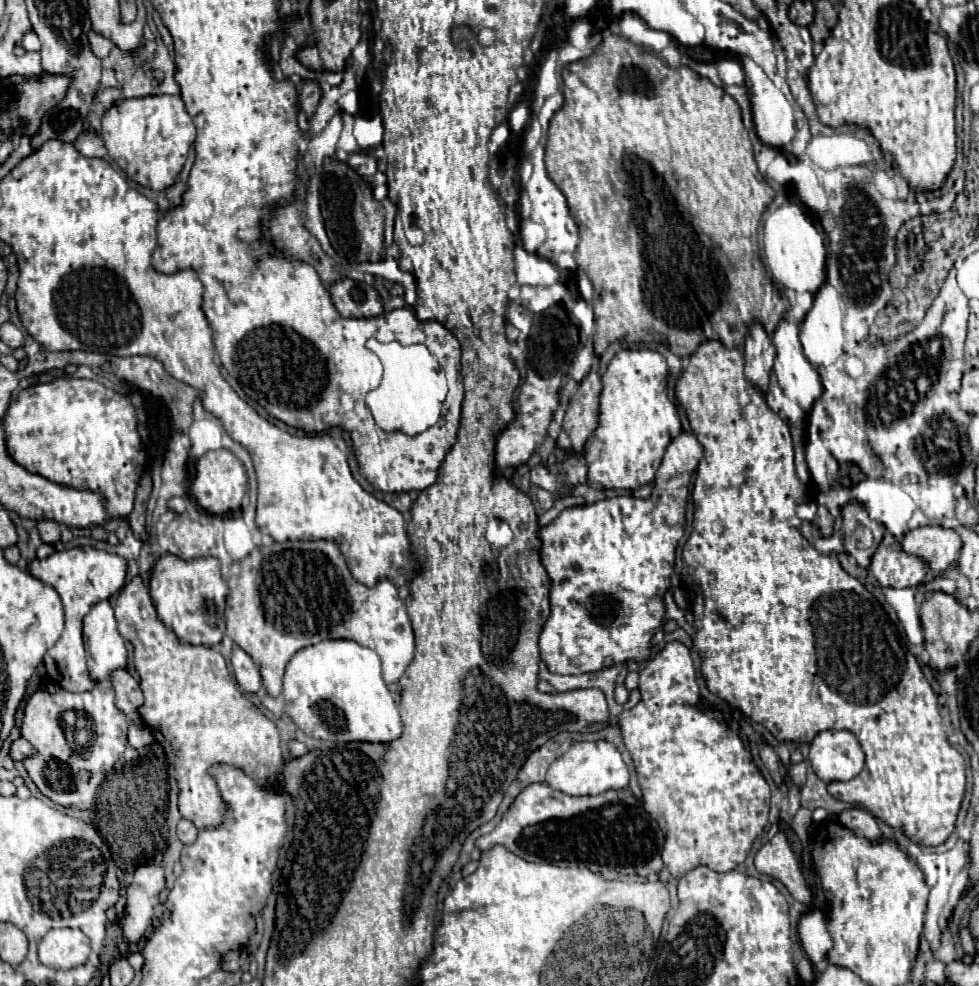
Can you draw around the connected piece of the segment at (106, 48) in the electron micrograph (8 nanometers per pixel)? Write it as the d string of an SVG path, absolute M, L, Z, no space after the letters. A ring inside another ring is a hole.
M94 31L88 33L88 43L90 43L92 53L94 53L96 57L102 57L102 59L104 59L104 57L110 53L110 49L112 49L112 41L104 39L102 35L98 35L98 33L94 33Z

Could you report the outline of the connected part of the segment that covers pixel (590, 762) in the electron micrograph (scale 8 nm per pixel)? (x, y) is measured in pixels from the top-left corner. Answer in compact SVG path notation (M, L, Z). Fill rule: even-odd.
M608 741L572 743L572 747L550 765L546 783L566 795L598 795L608 789L628 787L628 767L622 761L620 751Z

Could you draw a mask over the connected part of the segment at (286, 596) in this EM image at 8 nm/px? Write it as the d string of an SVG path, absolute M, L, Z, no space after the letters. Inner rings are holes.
M300 541L256 547L254 553L236 561L230 567L228 587L230 595L226 607L226 635L238 647L242 647L260 667L262 685L272 697L278 697L282 693L284 667L294 655L294 651L318 643L320 639L352 639L360 645L372 647L382 659L382 679L386 683L396 683L414 657L414 635L406 605L398 597L396 585L388 579L380 579L372 589L358 583L348 571L346 561L334 541L304 541L304 571L300 571ZM288 571L298 571L300 579L288 581Z

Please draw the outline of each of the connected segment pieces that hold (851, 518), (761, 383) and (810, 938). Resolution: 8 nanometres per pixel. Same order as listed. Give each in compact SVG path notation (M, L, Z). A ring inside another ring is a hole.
M858 503L842 507L842 543L860 567L870 565L870 557L884 537L884 525L870 519L866 509Z
M752 323L746 335L744 347L744 375L750 383L754 383L762 393L768 391L768 377L772 371L772 363L776 357L776 349L772 337L764 331L760 323Z
M812 909L800 917L798 933L802 947L812 963L826 959L826 953L832 949L832 939L826 929L826 919L818 909Z

